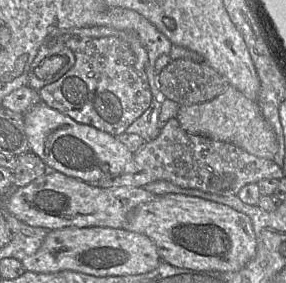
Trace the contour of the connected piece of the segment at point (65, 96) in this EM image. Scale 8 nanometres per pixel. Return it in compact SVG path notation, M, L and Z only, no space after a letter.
M70 37L65 45L75 55L74 66L57 81L38 91L40 99L49 107L71 117L78 123L91 125L113 136L125 133L126 129L150 106L153 99L148 80L131 48L116 37L82 38Z

